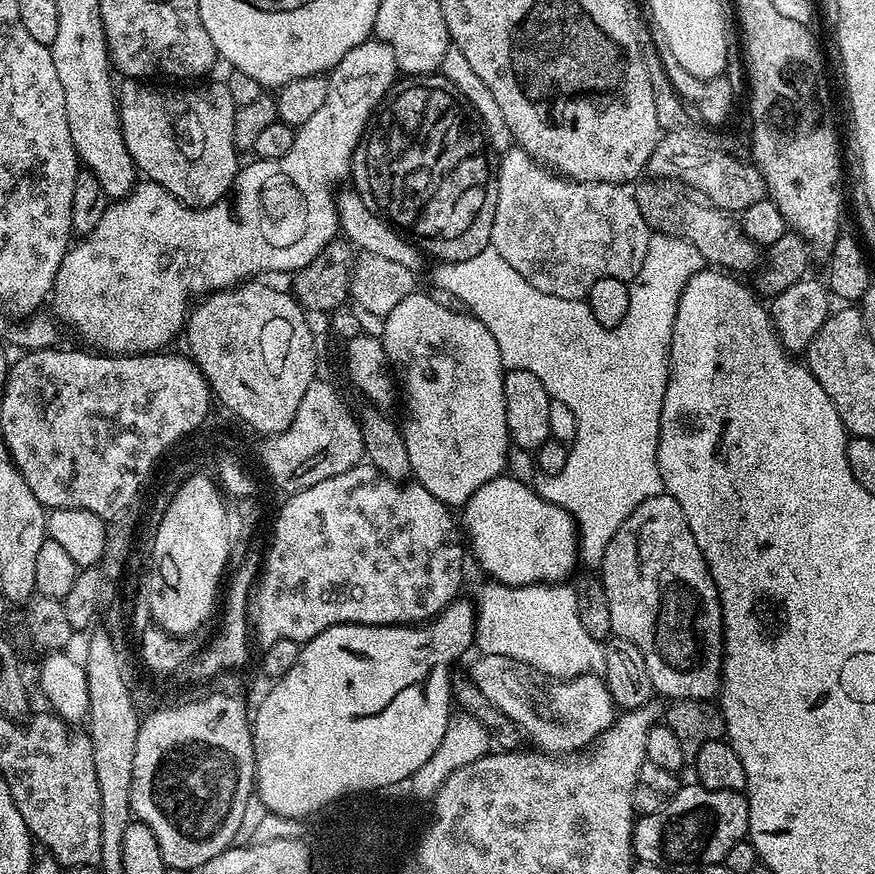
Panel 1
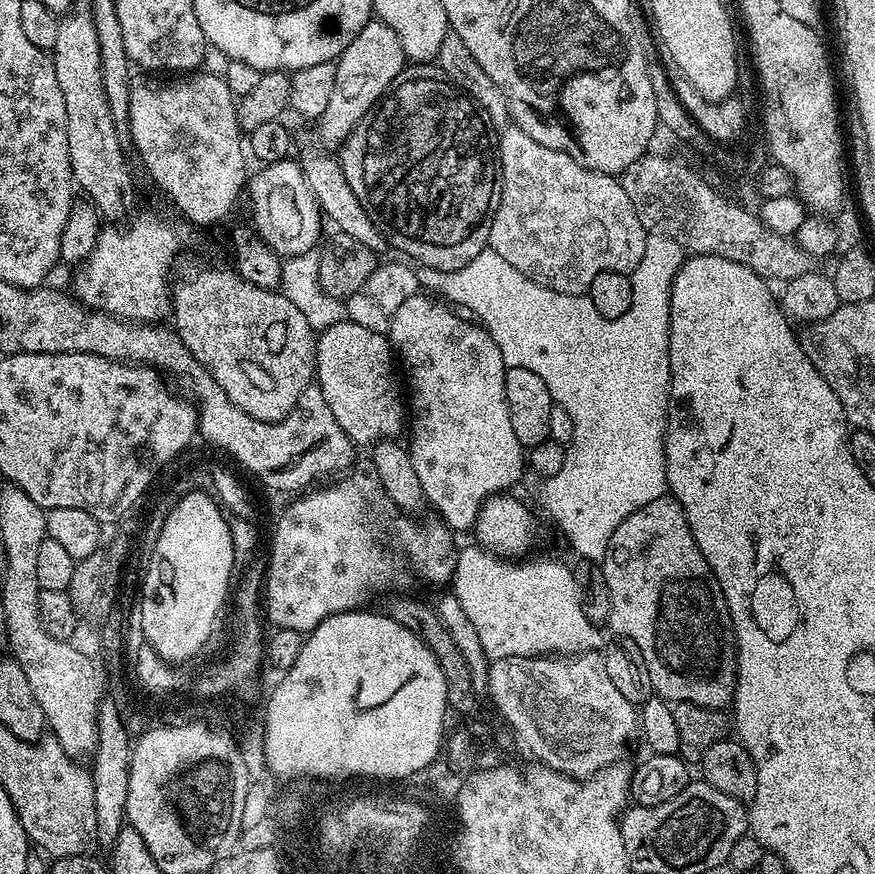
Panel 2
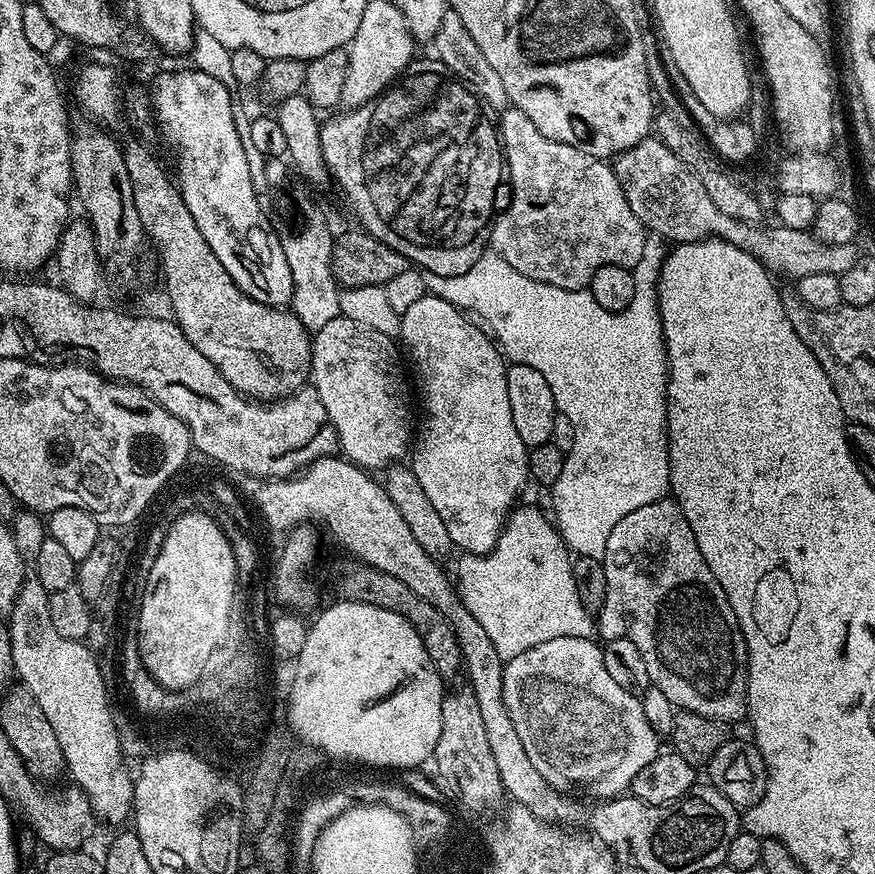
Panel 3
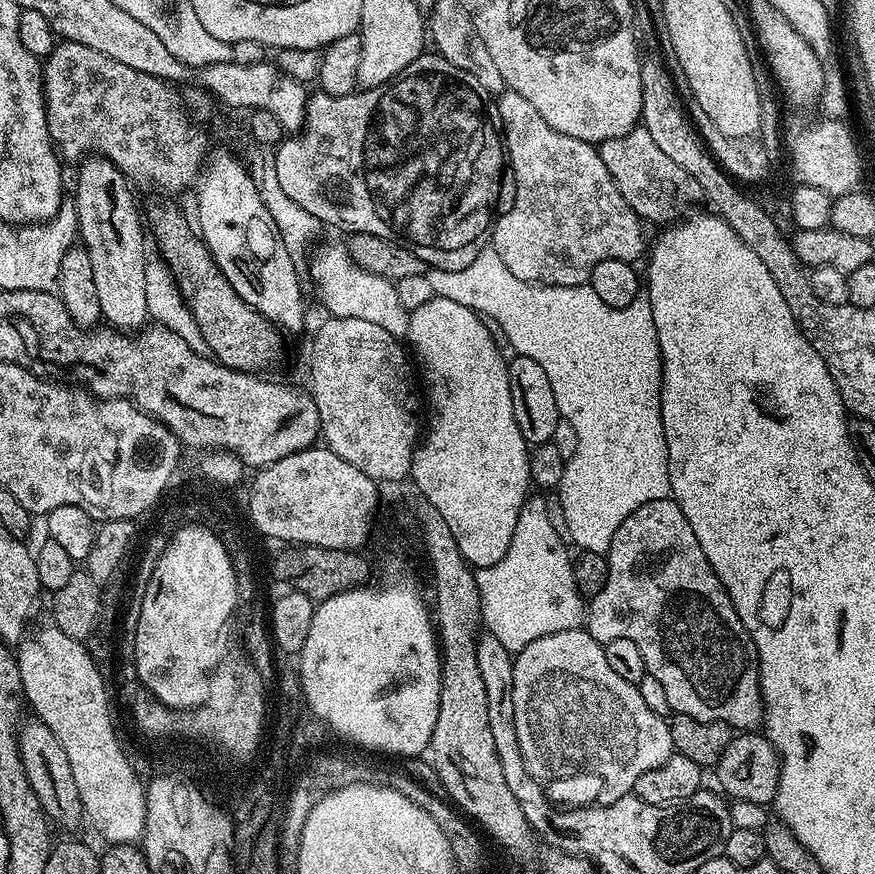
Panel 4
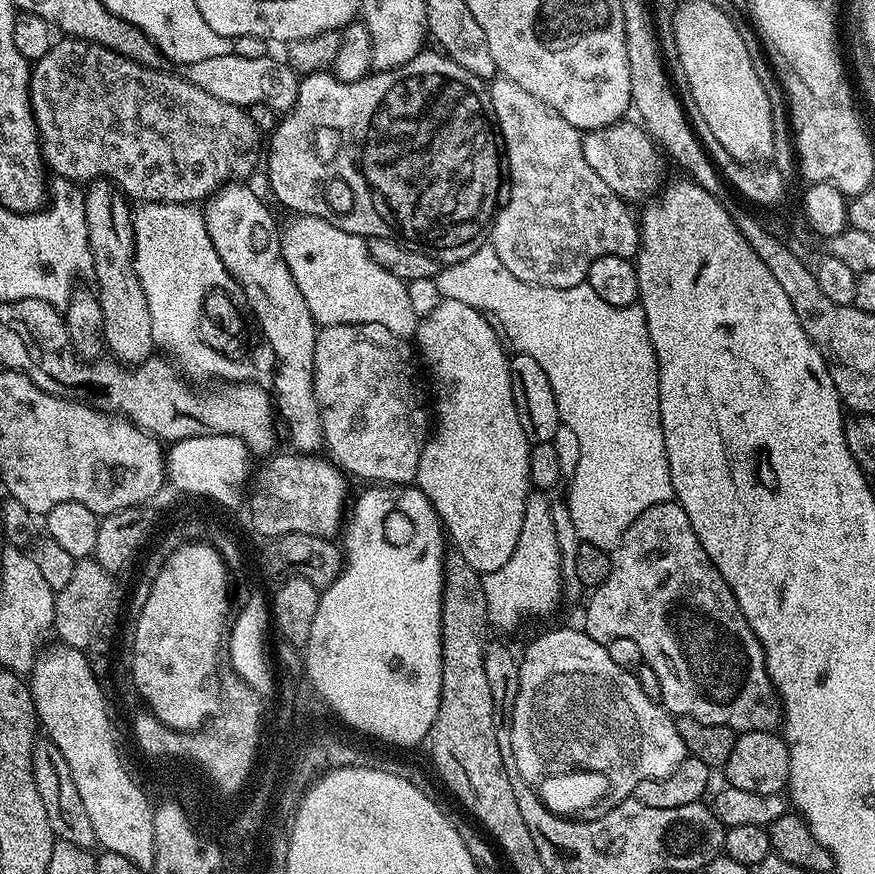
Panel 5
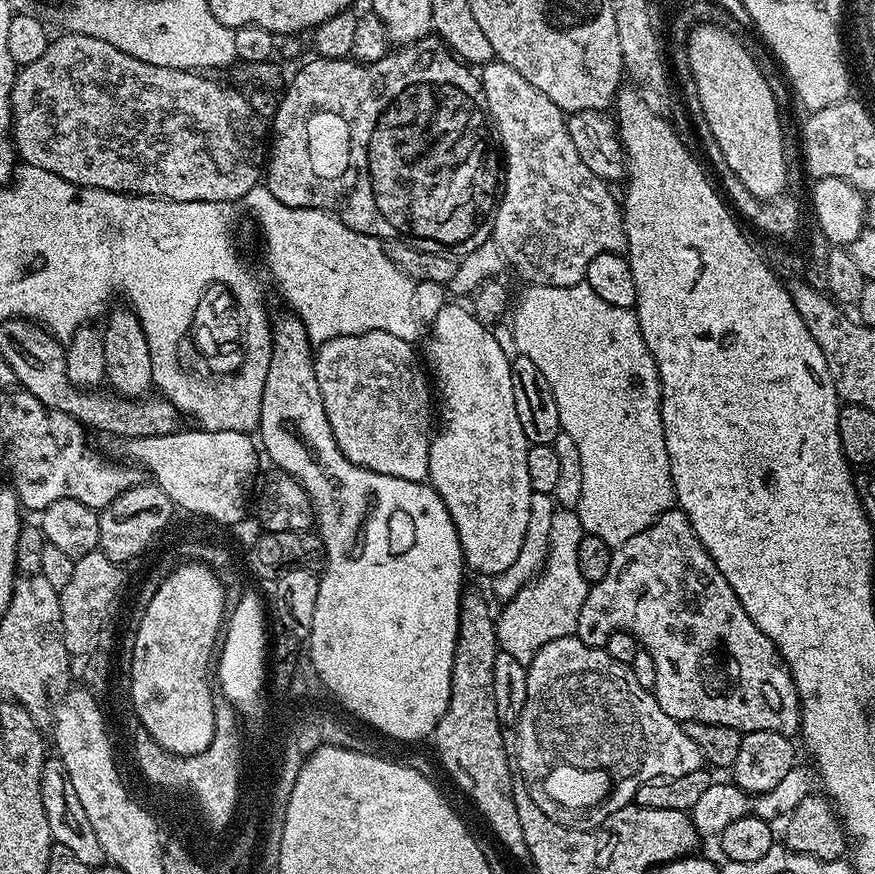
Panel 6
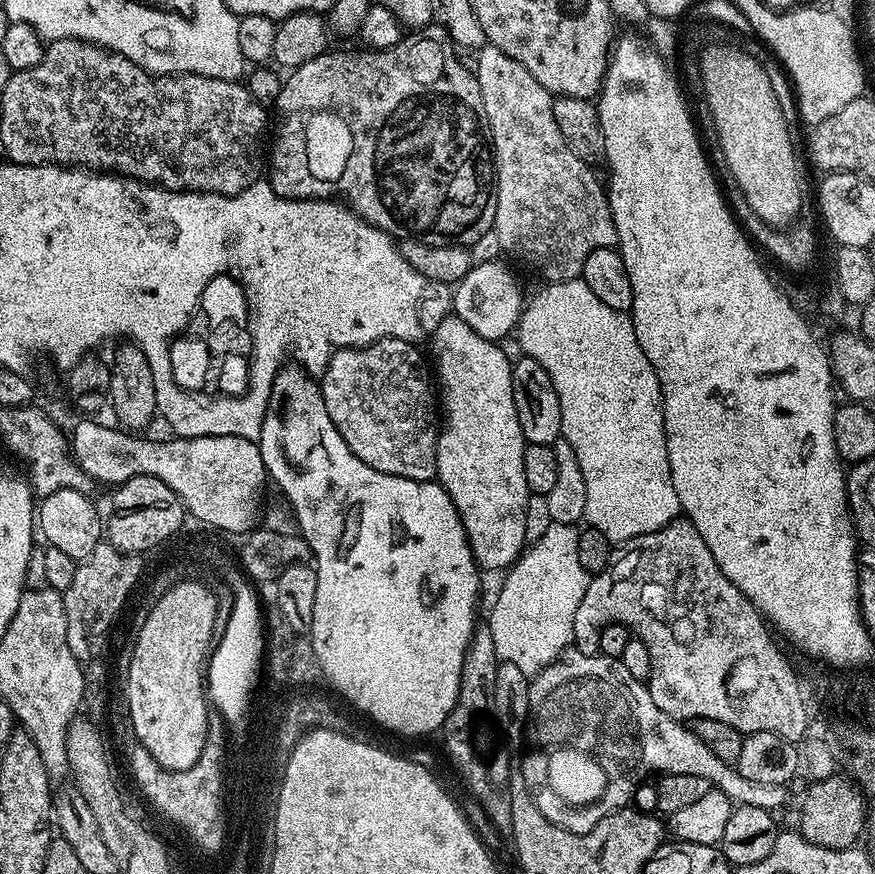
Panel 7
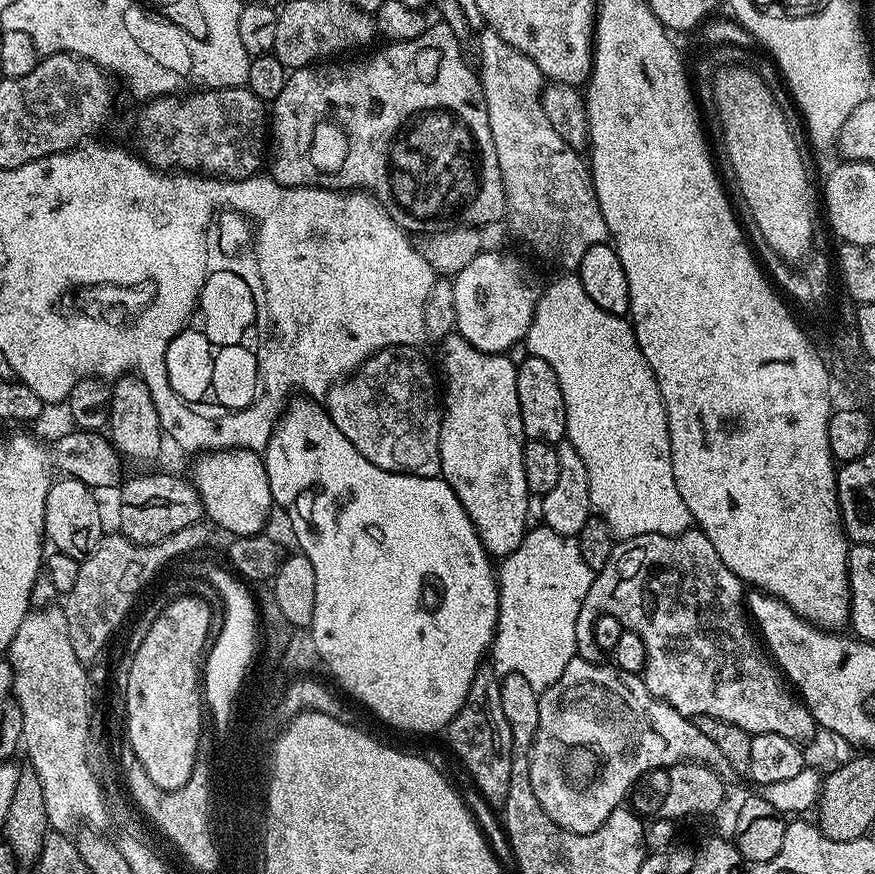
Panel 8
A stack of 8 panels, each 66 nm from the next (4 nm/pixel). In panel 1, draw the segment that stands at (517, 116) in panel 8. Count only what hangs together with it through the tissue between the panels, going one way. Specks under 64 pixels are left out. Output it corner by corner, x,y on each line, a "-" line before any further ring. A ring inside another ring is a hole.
519,146
509,148
499,160
500,172
498,168
494,176
496,209
491,247
496,248
534,290
554,294
554,298
584,300
598,278
631,282
638,270
642,270
650,229
646,218
642,218
642,210
638,210
635,195
625,185
570,180
533,160

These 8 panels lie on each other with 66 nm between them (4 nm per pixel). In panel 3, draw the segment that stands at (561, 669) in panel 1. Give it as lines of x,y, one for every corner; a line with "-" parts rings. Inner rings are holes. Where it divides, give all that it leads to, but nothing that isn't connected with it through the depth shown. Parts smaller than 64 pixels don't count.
535,503
523,504
513,507
512,511
508,513
508,518
504,521
504,530
501,532
498,542
487,554
484,556
461,555
459,557
461,560
456,564
456,576
454,572
454,583
460,593
461,602
466,606
466,610
470,610
470,614
474,614
474,618
478,618
478,623
486,630
486,635
489,636
490,642
494,642
494,650
498,650
498,654
506,662
510,658
522,654
522,650
530,650
530,646
538,646
542,642
550,642
550,638
573,636
574,638
591,640
594,636
594,616
593,613
584,609
582,598
578,598
578,586
574,586
574,574
572,573
573,557
570,555
568,547
564,544
564,539
560,537
560,531
558,531
553,521
546,518
546,514
542,514
542,510

